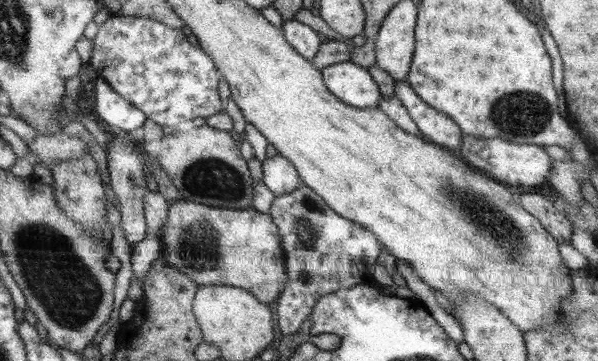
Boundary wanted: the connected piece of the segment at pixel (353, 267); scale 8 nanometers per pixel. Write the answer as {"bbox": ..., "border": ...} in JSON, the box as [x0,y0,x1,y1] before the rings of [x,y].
{"bbox":[270,182,381,336],"border":[[[301,182],[293,192],[276,196],[270,211],[276,226],[280,228],[281,239],[288,268],[288,284],[285,285],[279,300],[275,302],[282,336],[295,334],[301,324],[309,318],[313,307],[321,296],[337,292],[341,288],[353,288],[357,284],[374,284],[374,266],[380,264],[381,242],[377,236],[363,225],[339,216],[312,188]]]}

